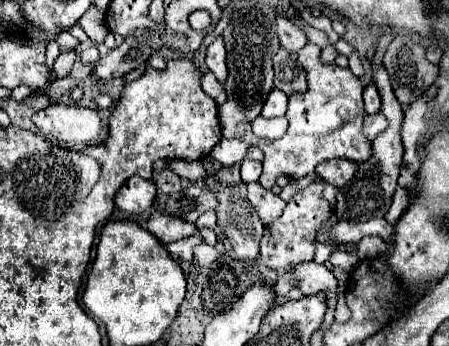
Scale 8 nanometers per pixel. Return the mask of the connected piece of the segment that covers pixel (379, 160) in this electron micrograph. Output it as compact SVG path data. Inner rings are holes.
M374 65L374 83L376 83L378 93L382 97L382 113L388 119L388 129L372 141L374 155L368 161L360 163L354 179L338 191L338 195L342 197L342 199L338 199L338 205L336 205L338 221L368 221L372 217L384 217L390 209L392 195L398 187L396 181L400 175L400 165L402 165L402 155L404 155L404 147L400 141L400 125L402 125L404 113L402 113L402 107L400 107L394 91L392 91L390 77L382 65Z

